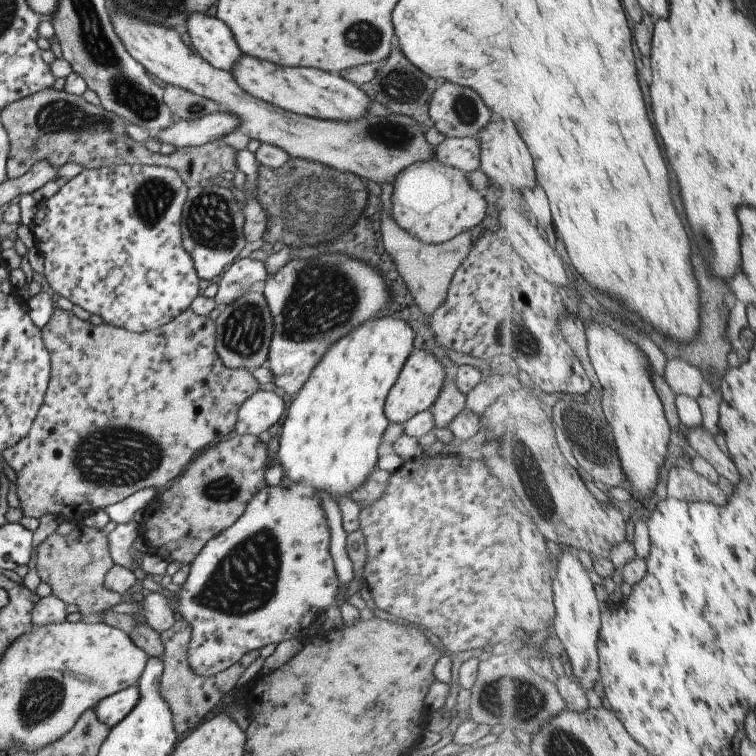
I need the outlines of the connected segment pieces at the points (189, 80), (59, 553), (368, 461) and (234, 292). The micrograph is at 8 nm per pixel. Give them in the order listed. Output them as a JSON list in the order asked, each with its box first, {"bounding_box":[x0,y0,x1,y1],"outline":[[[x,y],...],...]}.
[{"bounding_box":[106,4,434,184],"outline":[[[111,4],[111,8],[106,6],[106,9],[111,26],[123,48],[160,85],[186,89],[197,96],[217,102],[222,112],[239,118],[240,131],[260,143],[278,146],[289,157],[311,160],[337,171],[353,173],[363,180],[372,180],[377,184],[393,184],[395,176],[403,172],[403,168],[415,162],[434,159],[434,147],[424,138],[425,129],[411,116],[394,113],[384,117],[365,114],[359,120],[335,122],[287,112],[247,94],[239,88],[231,74],[214,69],[198,54],[193,54],[181,41],[179,29],[165,28],[159,24],[143,22],[135,16],[127,16],[127,12],[121,12],[119,8],[115,8],[115,4]]]},{"bounding_box":[31,521,121,626],"outline":[[[62,521],[56,532],[37,546],[35,570],[40,582],[45,582],[51,594],[37,599],[31,606],[31,618],[34,626],[59,624],[67,618],[66,604],[77,608],[81,621],[91,621],[102,618],[103,612],[117,606],[121,595],[103,586],[105,574],[114,565],[107,551],[107,540],[102,529],[94,529],[85,525],[75,527],[73,522]]]},{"bounding_box":[277,314,413,500],"outline":[[[381,314],[371,316],[355,326],[325,350],[303,386],[286,401],[287,416],[281,426],[277,448],[283,481],[316,492],[317,495],[317,491],[331,494],[335,500],[349,496],[367,482],[369,474],[376,468],[378,450],[382,445],[381,436],[388,424],[383,414],[383,402],[413,348],[411,340],[413,332],[405,320],[393,318],[391,314]]]},{"bounding_box":[215,257,267,307],"outline":[[[248,257],[239,258],[221,273],[221,280],[216,282],[215,304],[218,307],[231,304],[247,290],[259,288],[266,278],[267,272],[263,262]]]}]

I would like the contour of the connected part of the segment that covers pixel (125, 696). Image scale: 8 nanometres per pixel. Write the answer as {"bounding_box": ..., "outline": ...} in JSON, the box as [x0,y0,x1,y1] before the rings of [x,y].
{"bounding_box":[92,684,139,728],"outline":[[[135,684],[102,698],[92,709],[95,710],[95,716],[101,724],[113,728],[124,716],[127,716],[138,700],[139,690]]]}

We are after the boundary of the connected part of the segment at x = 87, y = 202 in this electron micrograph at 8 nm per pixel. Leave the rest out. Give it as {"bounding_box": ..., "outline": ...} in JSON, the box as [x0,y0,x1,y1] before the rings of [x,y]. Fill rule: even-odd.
{"bounding_box":[28,165,199,333],"outline":[[[107,165],[96,169],[82,168],[79,174],[73,176],[59,185],[58,190],[49,198],[37,201],[35,214],[31,224],[28,226],[32,234],[34,247],[43,256],[43,275],[47,284],[59,296],[67,298],[69,302],[75,304],[89,314],[95,314],[102,319],[105,324],[124,328],[132,333],[153,330],[167,324],[184,310],[190,308],[191,302],[197,298],[199,290],[199,278],[193,268],[191,256],[188,251],[183,250],[181,240],[181,207],[185,202],[187,192],[186,184],[179,178],[177,172],[167,167],[157,165]]]}

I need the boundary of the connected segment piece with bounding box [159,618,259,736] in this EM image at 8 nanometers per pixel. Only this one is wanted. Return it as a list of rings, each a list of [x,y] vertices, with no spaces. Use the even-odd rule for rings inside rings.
[[[177,618],[175,622],[163,634],[160,634],[163,654],[161,655],[161,676],[159,677],[159,696],[167,702],[171,710],[173,730],[178,736],[184,736],[195,724],[201,723],[203,718],[221,702],[221,698],[235,685],[245,668],[259,656],[258,651],[244,654],[234,665],[223,669],[221,672],[209,676],[197,676],[191,672],[187,664],[187,644],[189,644],[191,626]]]

